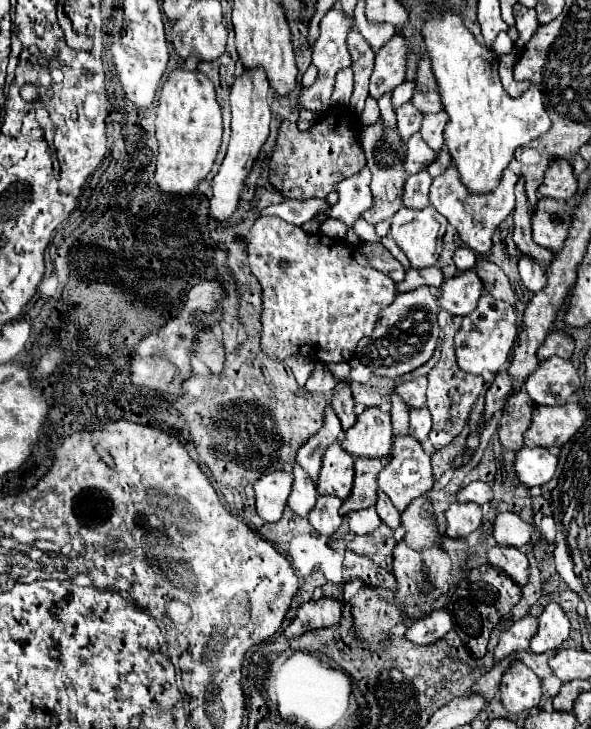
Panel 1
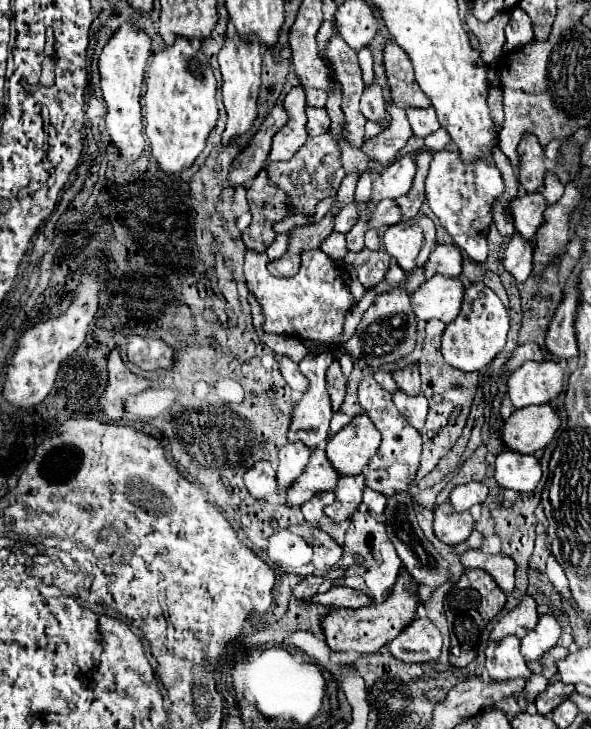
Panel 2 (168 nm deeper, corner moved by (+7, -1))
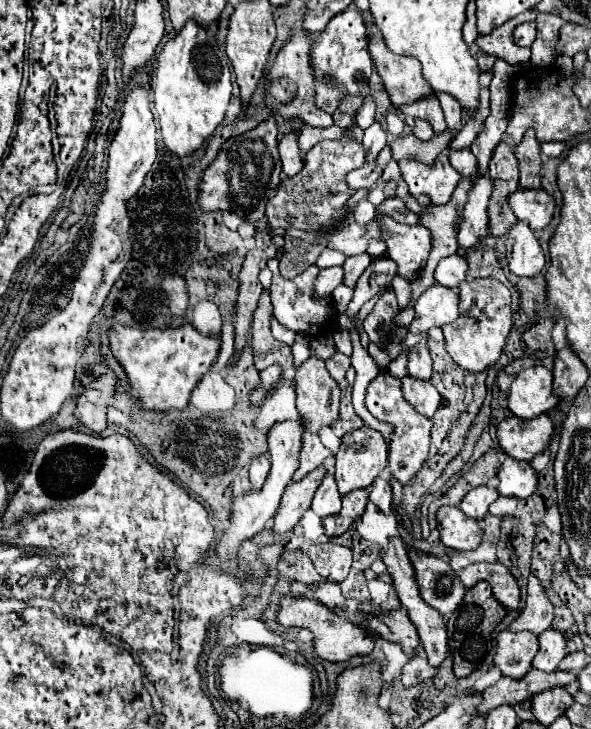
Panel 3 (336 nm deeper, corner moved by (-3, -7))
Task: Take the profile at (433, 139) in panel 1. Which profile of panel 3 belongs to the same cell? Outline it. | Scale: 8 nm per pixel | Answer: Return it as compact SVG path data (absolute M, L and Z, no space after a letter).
M436 96L432 98L424 98L420 102L414 102L414 104L408 104L408 106L402 106L400 108L406 116L412 116L412 118L420 118L420 120L426 120L434 134L442 134L446 130L446 122L444 122L444 112L440 108L440 102Z

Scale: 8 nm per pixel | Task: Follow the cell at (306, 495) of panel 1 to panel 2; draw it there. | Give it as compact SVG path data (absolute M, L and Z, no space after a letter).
M288 442L286 446L280 448L278 452L278 490L280 494L284 494L292 482L302 474L308 458L310 458L312 450L306 448L306 444L298 442Z

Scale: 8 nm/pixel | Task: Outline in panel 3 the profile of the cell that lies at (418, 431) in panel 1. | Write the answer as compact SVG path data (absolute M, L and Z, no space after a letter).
M412 378L402 380L402 394L406 402L426 418L432 418L442 402L442 396L430 382L412 382Z

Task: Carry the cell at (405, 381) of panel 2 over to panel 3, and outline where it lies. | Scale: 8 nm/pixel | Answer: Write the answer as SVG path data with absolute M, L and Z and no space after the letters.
M420 342L414 348L410 348L408 376L414 380L430 380L430 374L432 374L432 358L426 342Z

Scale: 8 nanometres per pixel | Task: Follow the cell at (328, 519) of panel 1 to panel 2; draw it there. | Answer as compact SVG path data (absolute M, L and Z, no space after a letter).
M318 492L302 504L302 514L308 522L318 522L324 516L324 506L334 502L334 492Z

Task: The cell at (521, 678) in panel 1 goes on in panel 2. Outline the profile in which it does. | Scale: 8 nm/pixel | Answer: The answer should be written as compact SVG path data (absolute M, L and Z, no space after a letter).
M504 636L502 640L488 640L484 654L486 654L486 670L492 680L512 680L512 678L530 680L532 672L528 670L526 660L520 654L518 636Z

